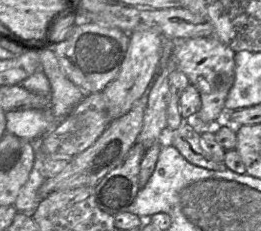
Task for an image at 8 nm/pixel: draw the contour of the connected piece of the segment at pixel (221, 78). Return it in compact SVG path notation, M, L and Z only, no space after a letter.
M215 37L178 41L174 49L173 67L184 73L199 92L201 108L195 118L203 123L225 116L225 101L235 78L235 52Z

